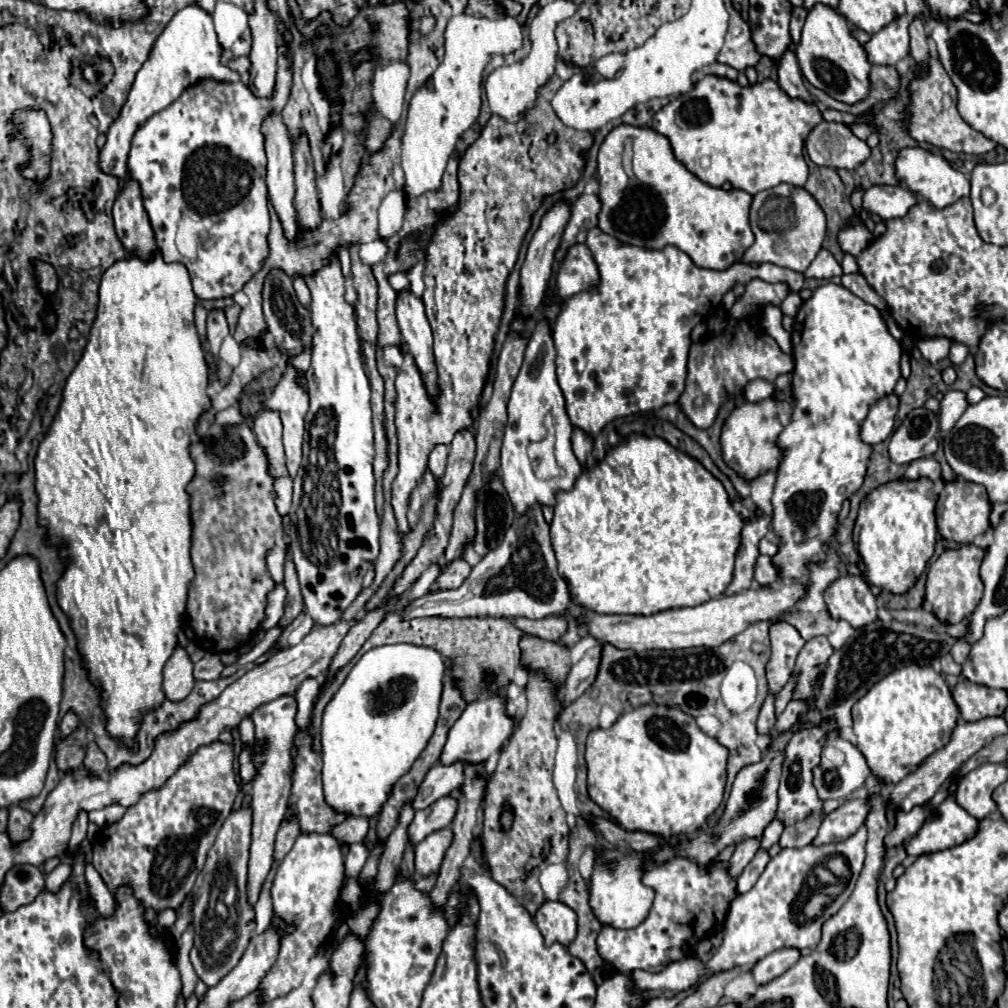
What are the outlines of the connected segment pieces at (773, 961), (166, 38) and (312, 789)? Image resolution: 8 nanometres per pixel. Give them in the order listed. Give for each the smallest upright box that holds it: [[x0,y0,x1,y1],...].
[[750,949,800,985],[100,3,240,179],[290,733,346,833]]

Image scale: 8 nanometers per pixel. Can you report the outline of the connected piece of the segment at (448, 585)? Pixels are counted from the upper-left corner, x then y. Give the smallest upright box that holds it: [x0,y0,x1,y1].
[434,559,470,589]

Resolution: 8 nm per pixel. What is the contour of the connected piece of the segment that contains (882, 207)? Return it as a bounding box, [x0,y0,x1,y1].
[862,185,916,221]

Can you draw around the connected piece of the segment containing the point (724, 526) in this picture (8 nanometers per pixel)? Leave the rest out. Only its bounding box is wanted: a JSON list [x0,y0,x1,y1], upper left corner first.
[550,433,744,615]

